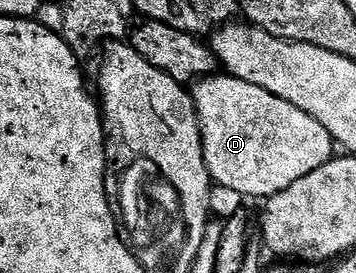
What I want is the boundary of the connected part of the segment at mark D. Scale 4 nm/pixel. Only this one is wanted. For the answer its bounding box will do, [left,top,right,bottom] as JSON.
[191,72,334,200]

